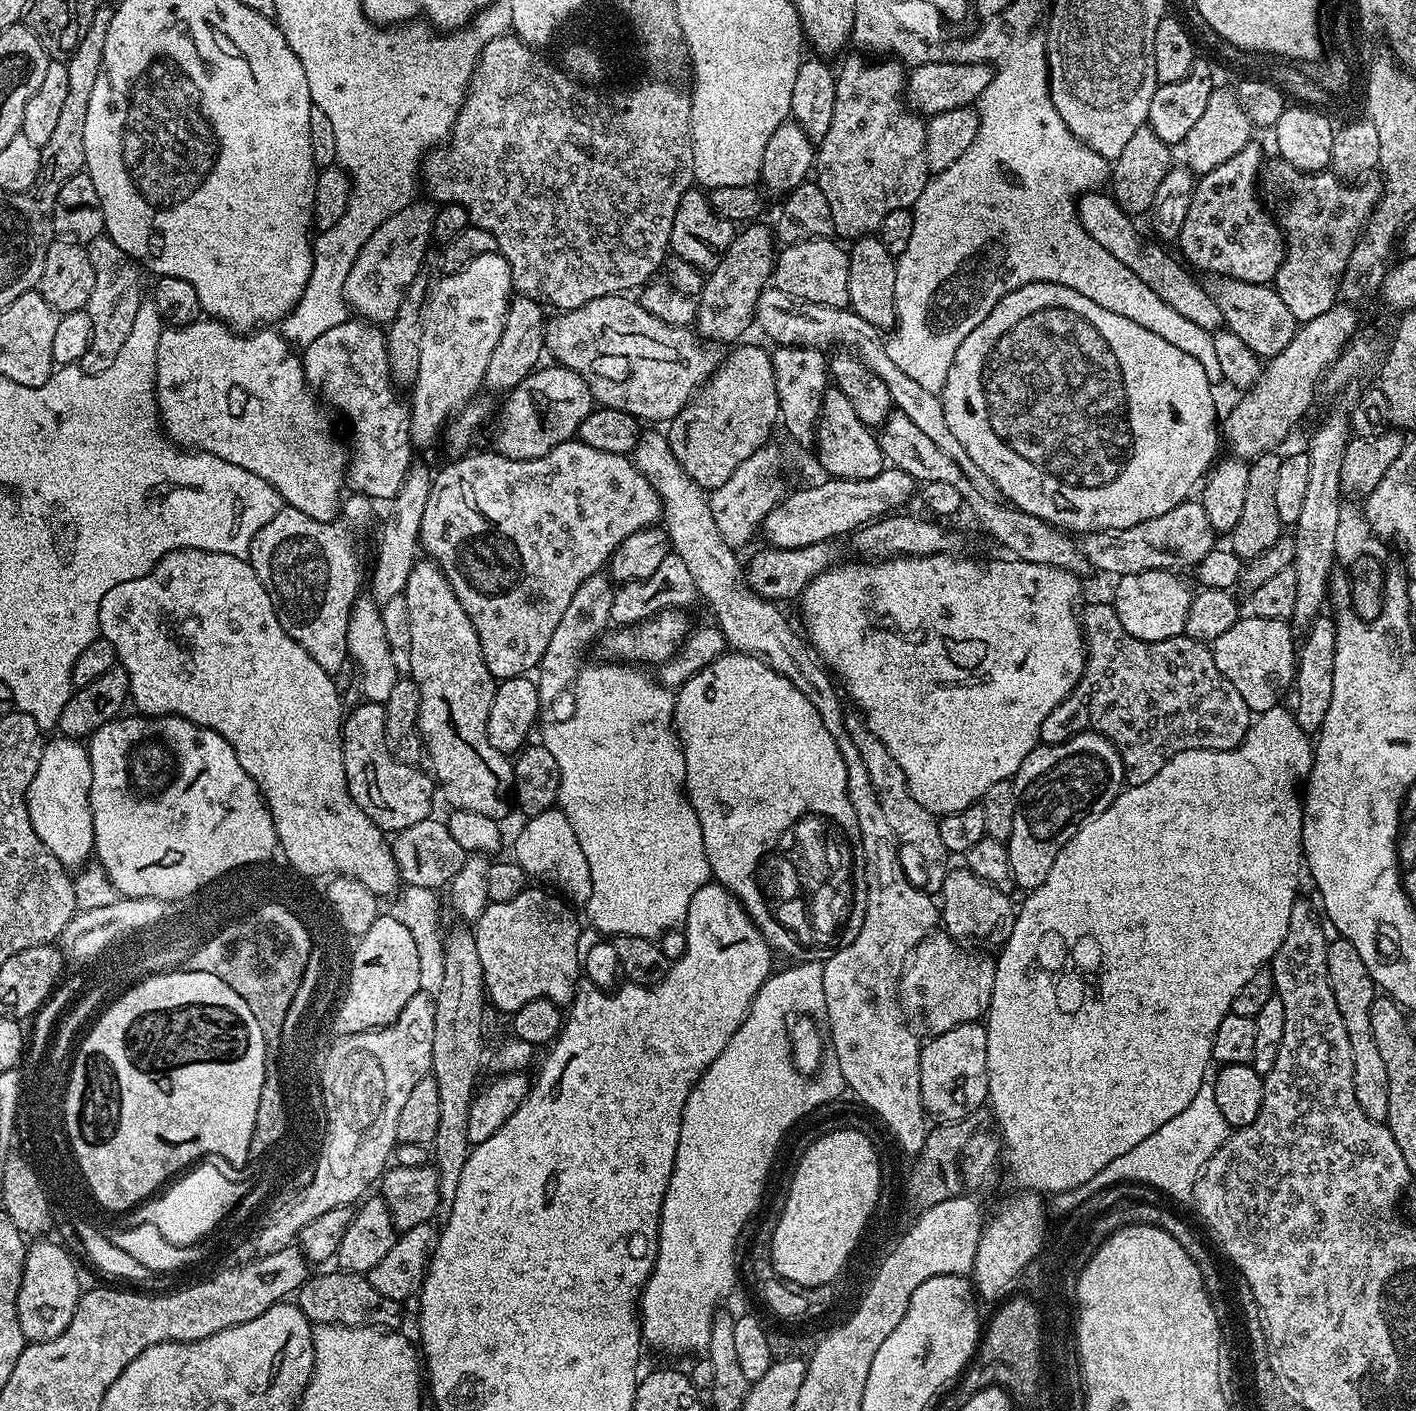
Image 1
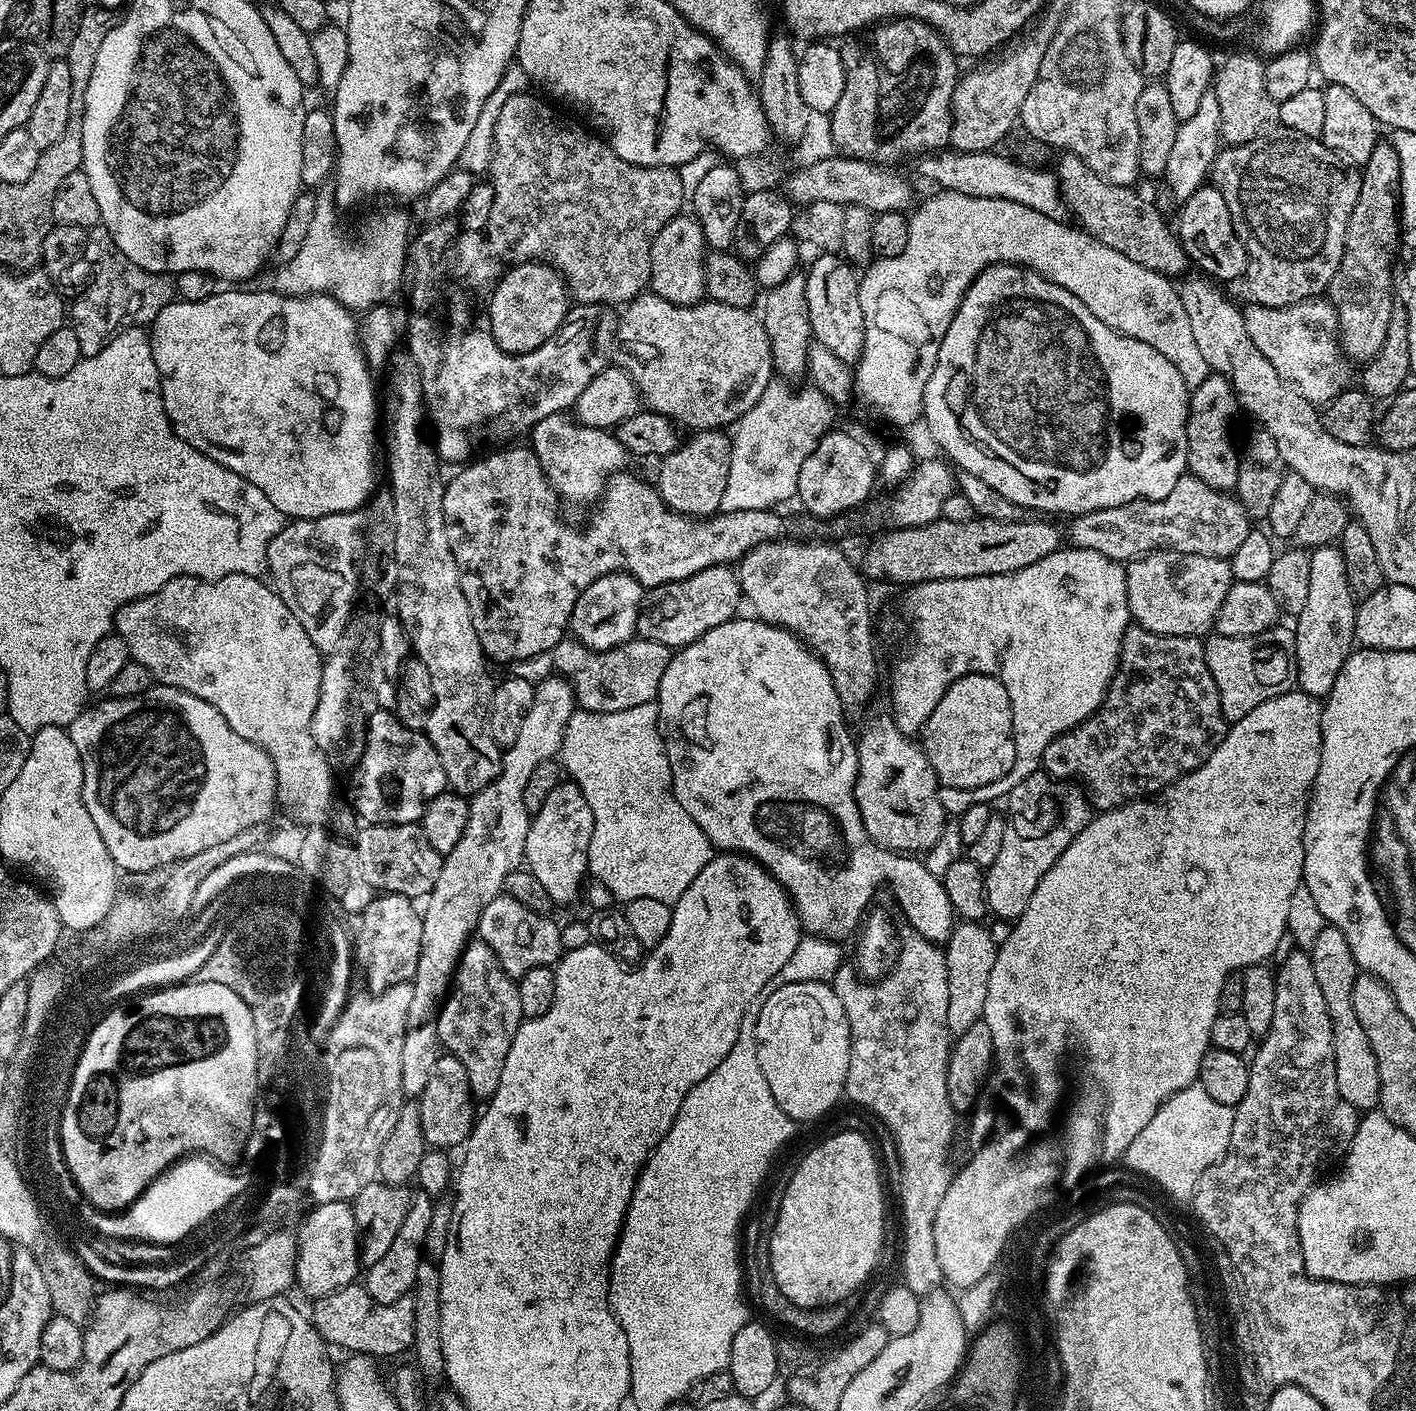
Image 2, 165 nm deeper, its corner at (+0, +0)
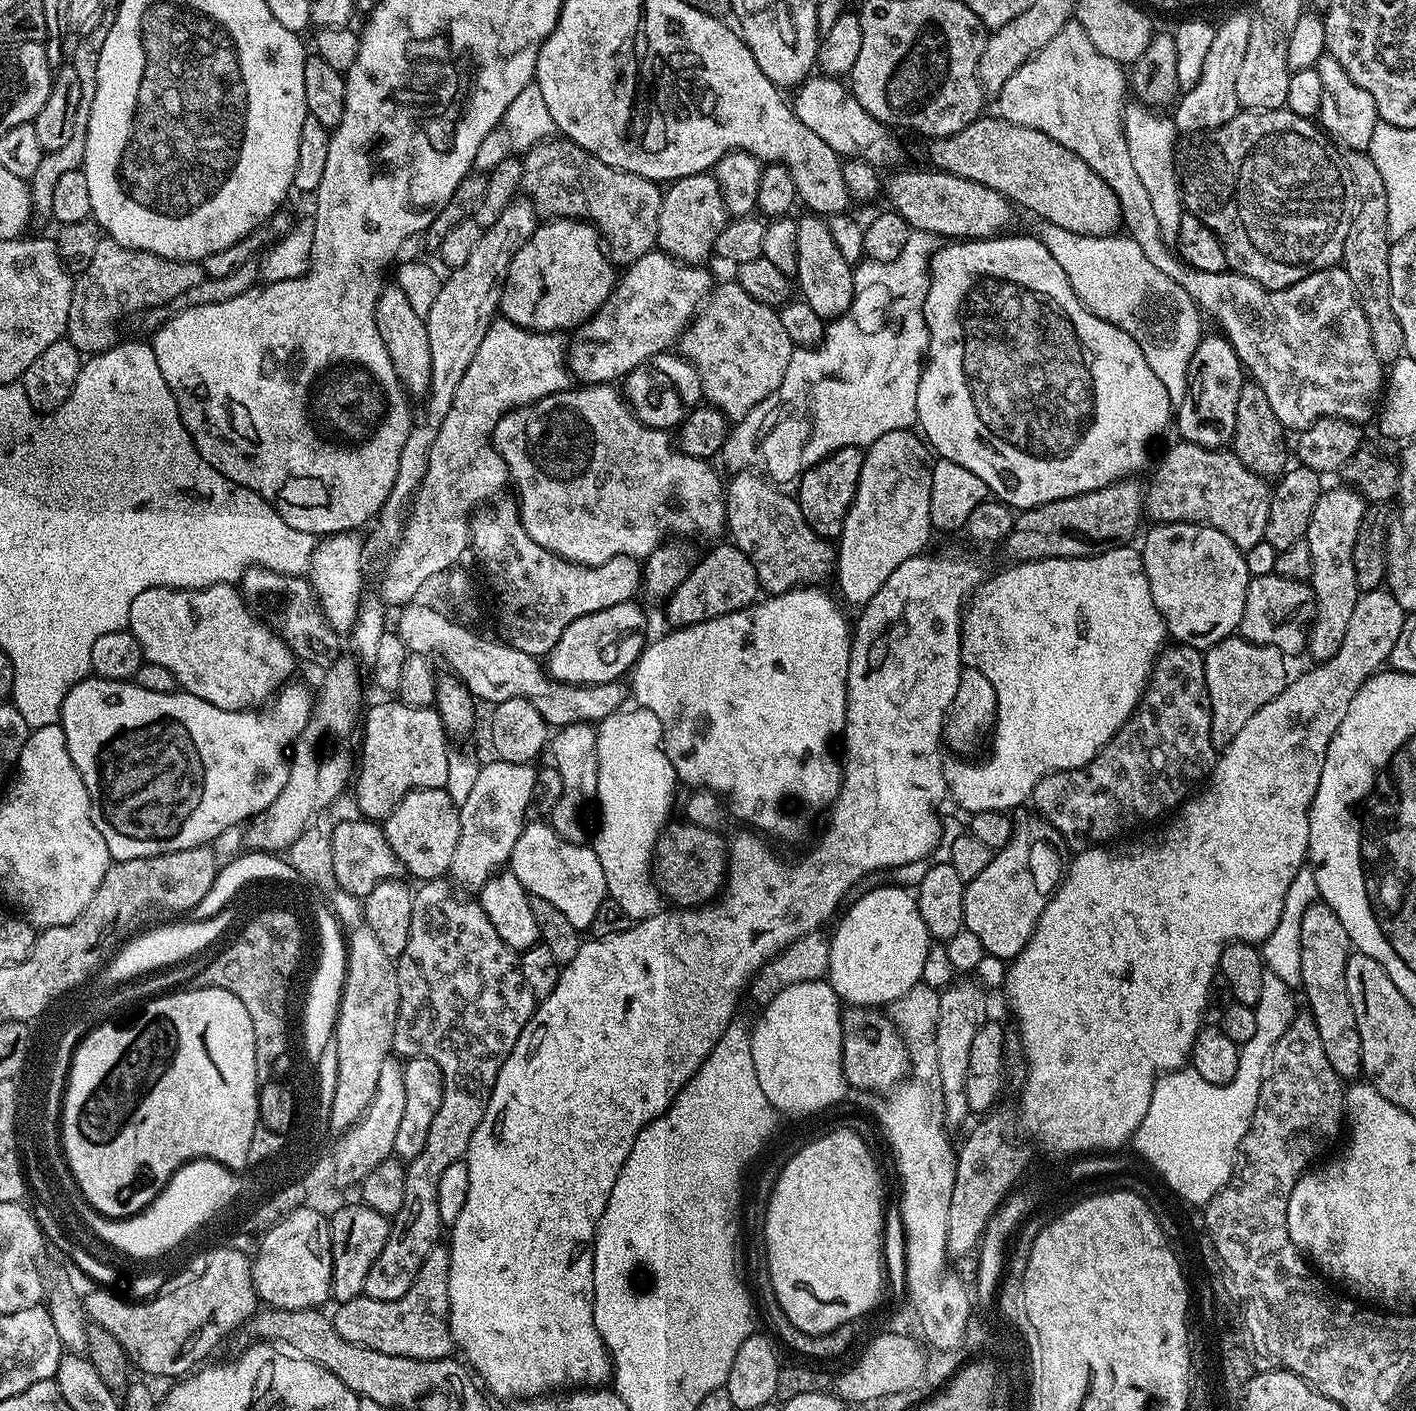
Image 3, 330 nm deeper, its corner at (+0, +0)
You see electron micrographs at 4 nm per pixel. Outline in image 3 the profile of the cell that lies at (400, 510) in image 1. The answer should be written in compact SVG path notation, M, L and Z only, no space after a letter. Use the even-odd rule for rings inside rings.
M341 658L327 665L325 672L328 673L320 684L320 692L318 688L315 693L306 730L302 730L290 749L286 786L271 806L247 825L249 849L269 854L287 851L313 820L327 813L324 811L339 798L347 782L349 785L354 772L354 756L348 753L347 740L355 728L357 731L360 712L357 710L360 672L356 669L357 661L352 660Z

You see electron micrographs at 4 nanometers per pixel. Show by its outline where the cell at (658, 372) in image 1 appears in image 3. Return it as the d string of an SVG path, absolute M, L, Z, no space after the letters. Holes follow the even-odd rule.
M729 282L719 288L720 285L692 317L692 323L679 338L678 352L694 366L702 382L703 399L728 417L729 421L735 422L750 414L750 410L754 410L758 402L770 398L770 394L774 394L774 390L782 386L782 374L786 374L786 366L790 366L794 346L786 335L777 309L762 302L754 302L754 298L750 298L750 294L746 294L746 290L742 290L738 283Z

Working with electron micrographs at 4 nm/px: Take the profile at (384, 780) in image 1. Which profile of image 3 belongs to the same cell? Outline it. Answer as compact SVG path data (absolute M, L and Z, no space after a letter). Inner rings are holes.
M384 698L381 704L376 704L368 713L363 713L362 716L362 732L364 728L364 745L360 748L360 756L358 752L358 771L354 776L354 786L356 782L356 808L361 817L369 822L380 822L389 816L394 810L394 806L398 806L398 802L402 802L402 798L407 792L413 792L415 788L442 788L445 787L447 782L447 762L450 753L448 747L449 733L444 727L444 723L440 718L439 712L435 707L431 708L418 708L406 706L399 698Z

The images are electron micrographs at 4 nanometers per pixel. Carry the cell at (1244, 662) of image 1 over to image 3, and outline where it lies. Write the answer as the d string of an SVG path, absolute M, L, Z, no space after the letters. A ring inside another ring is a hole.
M1239 634L1227 636L1207 649L1203 658L1206 690L1212 711L1210 738L1213 748L1223 750L1234 734L1238 734L1238 730L1242 730L1242 726L1246 726L1246 722L1250 722L1250 718L1254 718L1254 714L1266 706L1266 702L1273 700L1284 689L1290 679L1290 671L1284 665L1286 657L1283 652L1269 644L1254 644Z

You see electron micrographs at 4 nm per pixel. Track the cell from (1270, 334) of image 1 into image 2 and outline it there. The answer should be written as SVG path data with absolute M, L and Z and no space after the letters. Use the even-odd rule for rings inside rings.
M1071 154L1061 157L1054 166L1054 173L1060 180L1065 203L1071 213L1073 210L1080 219L1078 224L1083 231L1098 242L1110 246L1110 250L1126 254L1130 262L1138 262L1138 266L1146 266L1161 272L1163 276L1180 278L1189 271L1188 251L1181 244L1173 225L1171 228L1164 221L1163 214L1142 193L1135 192L1137 189L1127 184L1111 184L1109 180L1101 180L1097 172L1082 162L1082 158Z

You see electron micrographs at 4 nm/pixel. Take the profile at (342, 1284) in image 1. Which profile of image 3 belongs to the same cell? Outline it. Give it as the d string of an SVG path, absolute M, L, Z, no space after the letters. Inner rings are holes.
M437 1246L426 1254L422 1270L414 1278L410 1290L394 1302L378 1302L366 1295L343 1301L330 1319L336 1333L346 1342L378 1350L382 1354L414 1358L415 1360L443 1360L454 1352L448 1325L448 1249Z

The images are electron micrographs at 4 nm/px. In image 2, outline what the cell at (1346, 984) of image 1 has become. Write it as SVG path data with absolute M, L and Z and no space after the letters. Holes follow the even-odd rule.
M1326 926L1318 938L1314 938L1310 949L1314 974L1318 974L1318 984L1326 997L1326 1006L1332 1019L1334 1030L1334 1052L1336 1054L1336 1077L1338 1094L1350 1102L1350 1106L1361 1113L1371 1112L1380 1102L1380 1079L1378 1078L1378 1058L1374 1058L1374 1046L1354 1014L1354 982L1358 975L1356 959L1346 942L1342 930Z

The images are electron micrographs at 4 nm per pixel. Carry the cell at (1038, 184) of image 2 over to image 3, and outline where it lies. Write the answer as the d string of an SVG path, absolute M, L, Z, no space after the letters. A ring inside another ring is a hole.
M816 74L799 85L794 92L796 97L790 100L798 122L814 130L814 134L818 134L818 138L822 138L822 142L826 142L826 146L841 158L859 158L877 166L898 163L900 144L896 141L897 133L862 110L862 102L858 102L858 98L840 84L843 83L839 79Z

